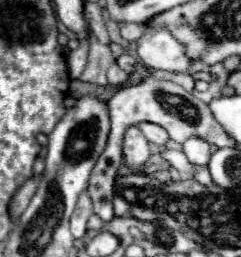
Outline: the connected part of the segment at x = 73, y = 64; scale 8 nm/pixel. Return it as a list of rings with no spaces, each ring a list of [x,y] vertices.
[[[86,24],[86,38],[80,42],[76,50],[68,54],[68,72],[72,78],[78,78],[86,66],[86,56],[88,56],[88,40],[90,40],[90,26]]]

